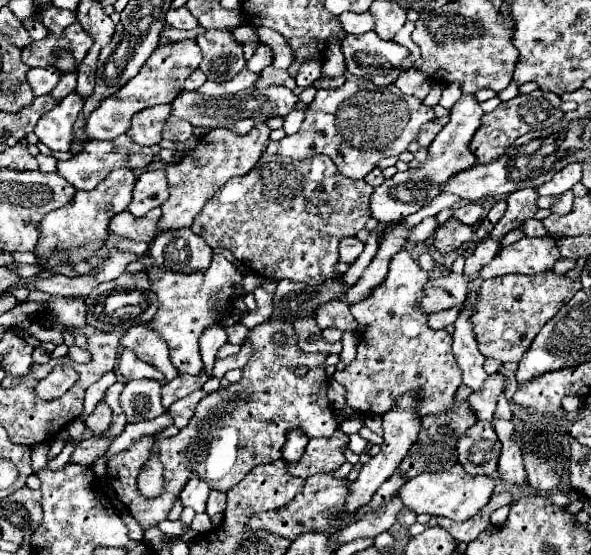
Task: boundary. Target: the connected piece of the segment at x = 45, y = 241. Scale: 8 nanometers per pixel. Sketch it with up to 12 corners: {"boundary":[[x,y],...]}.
{"boundary":[[112,170],[40,222],[50,268],[96,256],[128,208],[136,176]]}

